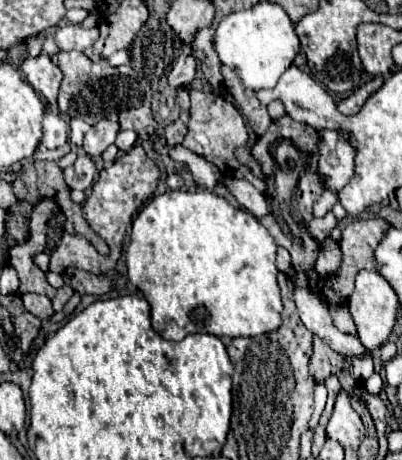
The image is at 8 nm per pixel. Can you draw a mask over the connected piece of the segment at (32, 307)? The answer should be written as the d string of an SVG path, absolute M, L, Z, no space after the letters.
M21 294L21 300L25 304L25 308L41 318L41 320L47 320L51 314L53 314L53 308L51 308L51 300L45 296L45 294Z

